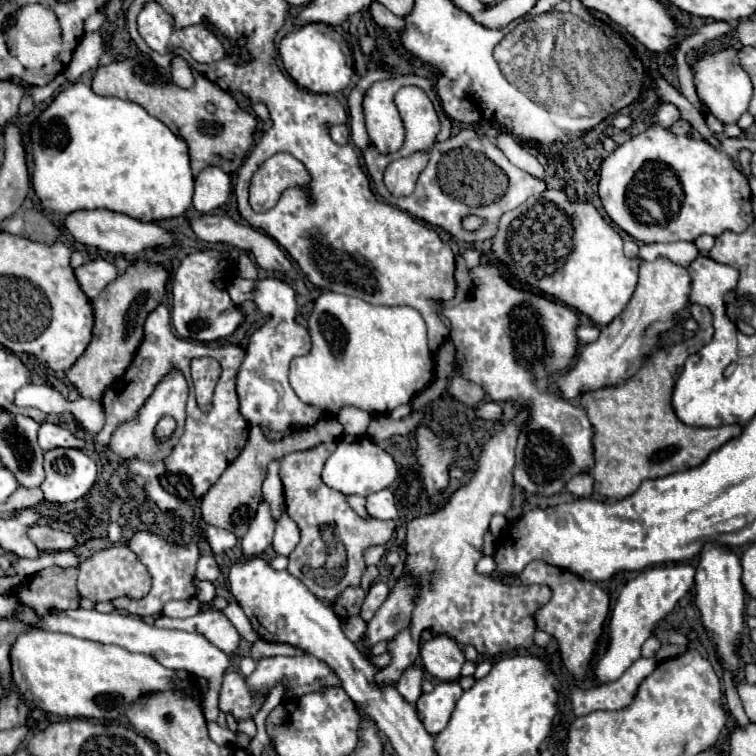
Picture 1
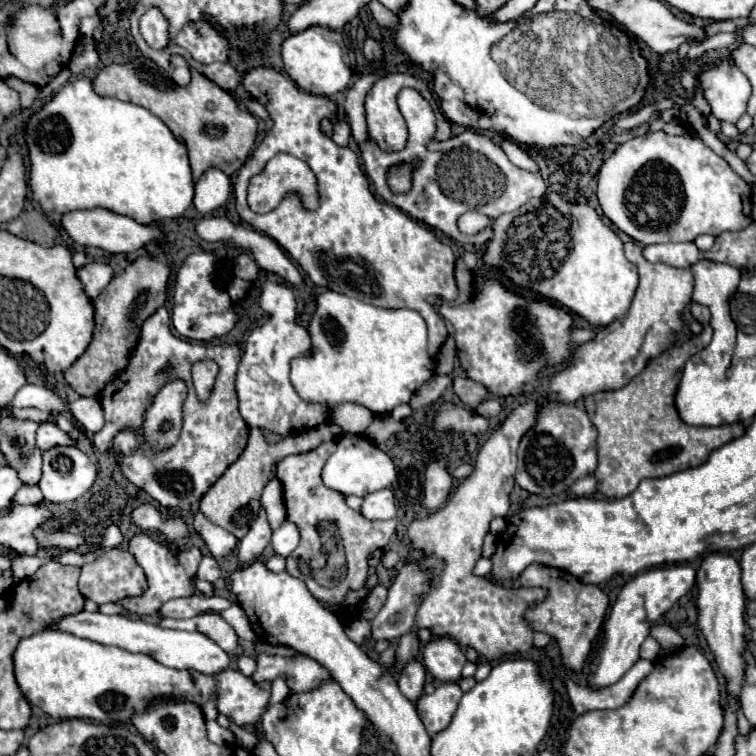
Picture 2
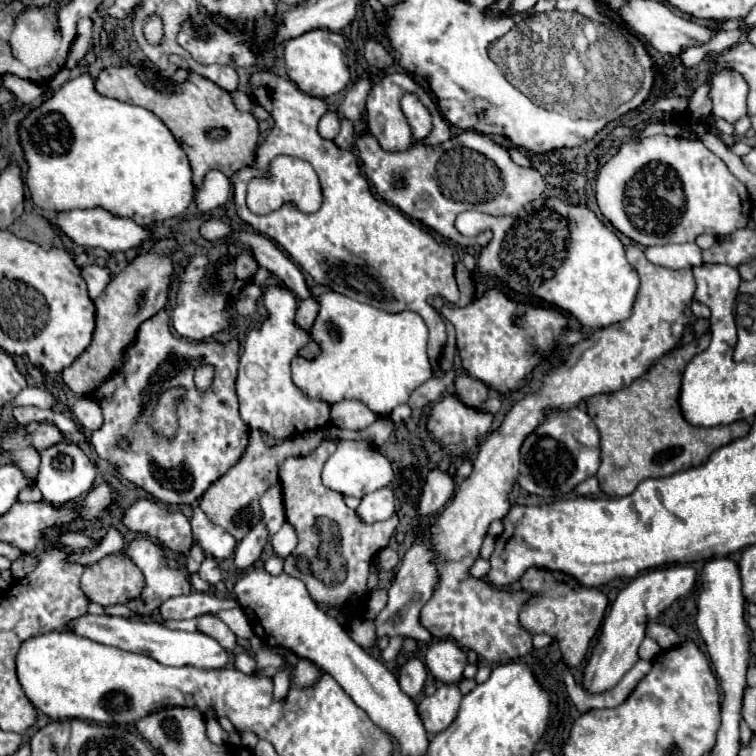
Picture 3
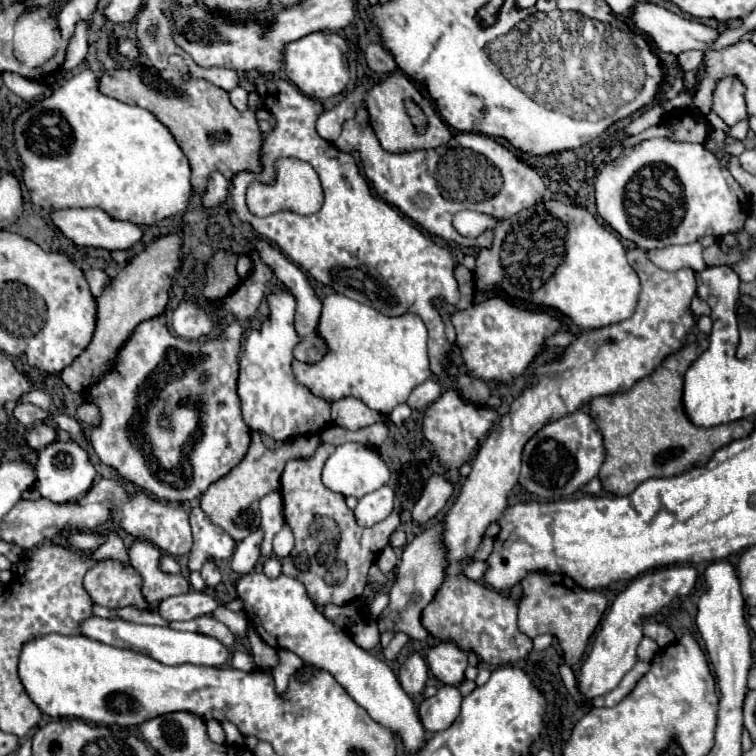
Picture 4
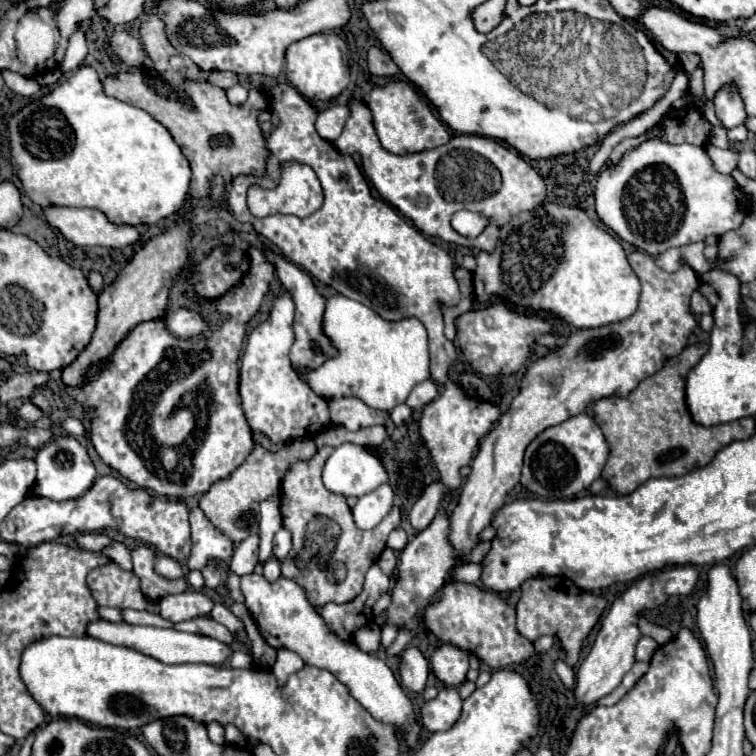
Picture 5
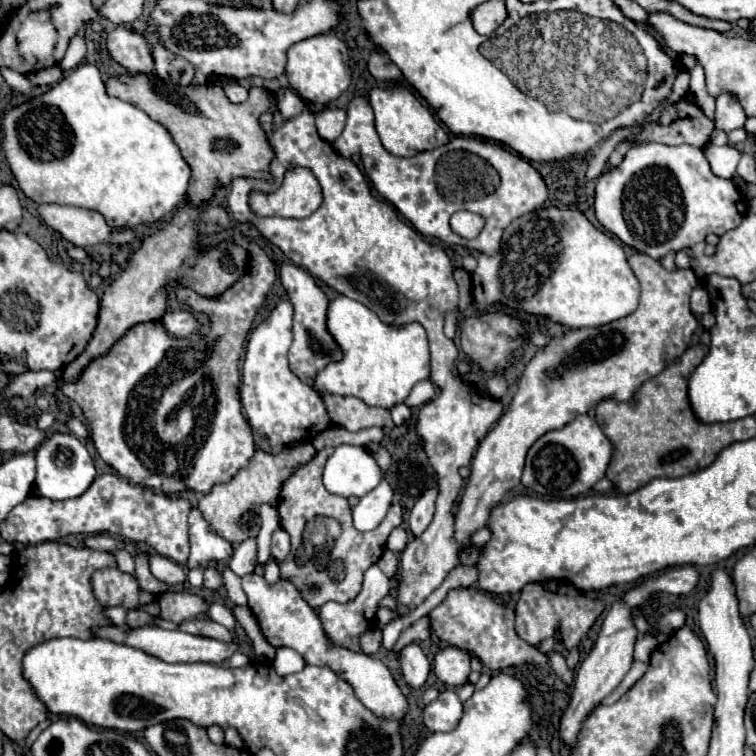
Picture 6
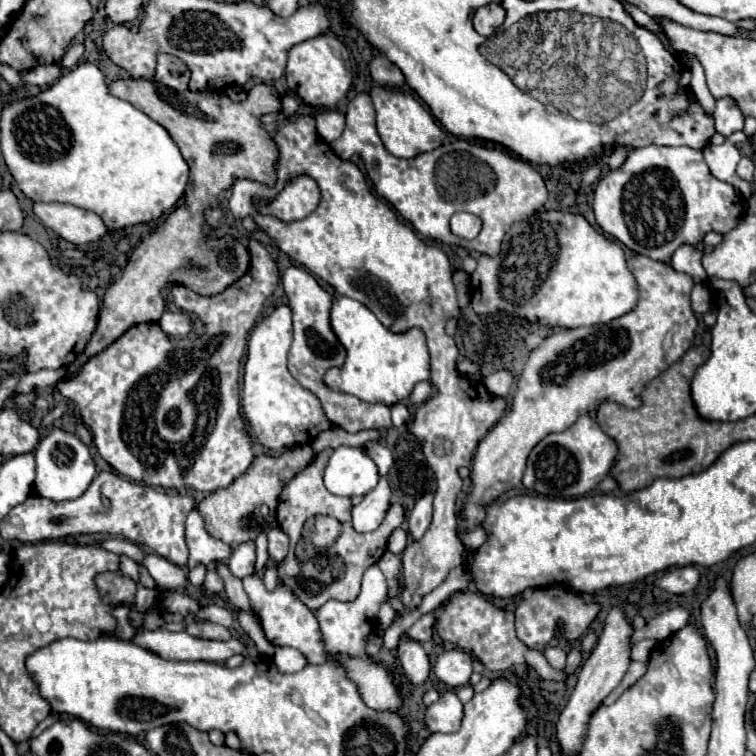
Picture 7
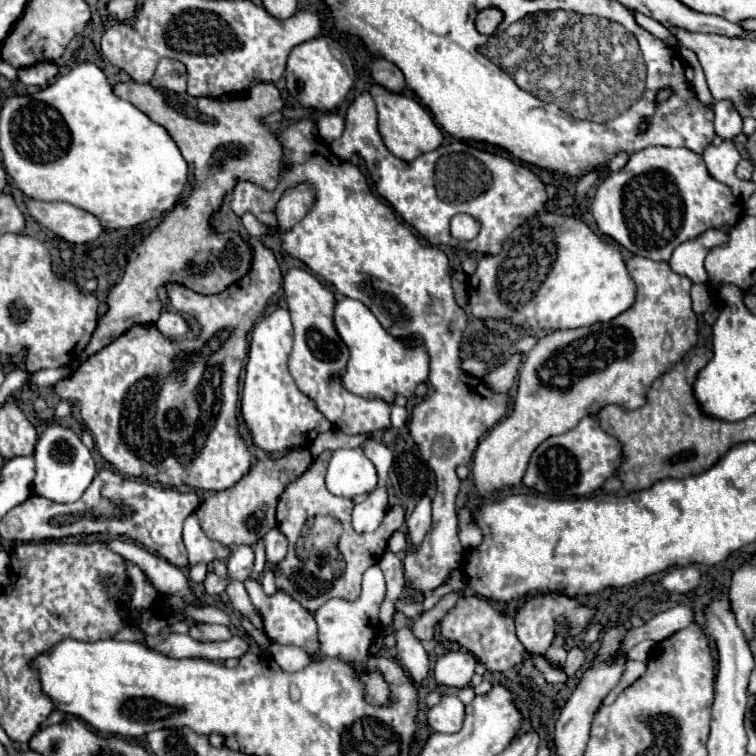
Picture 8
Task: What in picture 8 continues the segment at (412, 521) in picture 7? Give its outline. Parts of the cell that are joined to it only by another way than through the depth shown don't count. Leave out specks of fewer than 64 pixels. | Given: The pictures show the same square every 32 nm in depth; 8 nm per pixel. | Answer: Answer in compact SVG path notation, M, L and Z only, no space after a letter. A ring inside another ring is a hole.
M422 498L420 504L416 506L416 510L412 512L412 516L408 518L408 534L410 534L410 544L412 550L416 552L430 528L430 512L432 512L432 500L430 498Z

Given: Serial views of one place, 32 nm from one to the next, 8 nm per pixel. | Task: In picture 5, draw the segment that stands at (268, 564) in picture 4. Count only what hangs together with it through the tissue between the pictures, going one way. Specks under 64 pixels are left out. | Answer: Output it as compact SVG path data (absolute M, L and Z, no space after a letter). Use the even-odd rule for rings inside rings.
M270 558L264 562L264 578L266 580L278 580L280 578L280 562L276 558Z

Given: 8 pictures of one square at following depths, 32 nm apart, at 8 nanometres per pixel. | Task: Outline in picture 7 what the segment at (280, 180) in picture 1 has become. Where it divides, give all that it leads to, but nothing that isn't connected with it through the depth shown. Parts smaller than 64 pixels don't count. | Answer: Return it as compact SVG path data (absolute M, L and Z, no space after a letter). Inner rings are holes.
M298 176L286 188L278 194L276 200L270 202L270 206L260 206L262 212L274 214L276 218L288 222L296 222L300 218L306 218L314 208L318 206L320 190L316 182L310 176Z

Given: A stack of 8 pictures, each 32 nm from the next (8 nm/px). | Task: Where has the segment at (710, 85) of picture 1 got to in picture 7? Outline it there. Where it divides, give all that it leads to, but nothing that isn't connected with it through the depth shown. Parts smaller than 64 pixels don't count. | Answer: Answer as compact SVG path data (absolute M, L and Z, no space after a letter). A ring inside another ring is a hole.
M720 98L716 100L714 122L716 122L716 132L728 138L730 134L742 130L744 116L732 98Z

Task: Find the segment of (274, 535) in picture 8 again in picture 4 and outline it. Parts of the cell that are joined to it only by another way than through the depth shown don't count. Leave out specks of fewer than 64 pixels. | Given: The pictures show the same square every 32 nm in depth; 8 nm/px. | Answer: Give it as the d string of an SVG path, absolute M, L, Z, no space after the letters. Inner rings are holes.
M282 526L282 530L274 536L274 554L276 558L286 558L294 548L294 534L288 526Z

